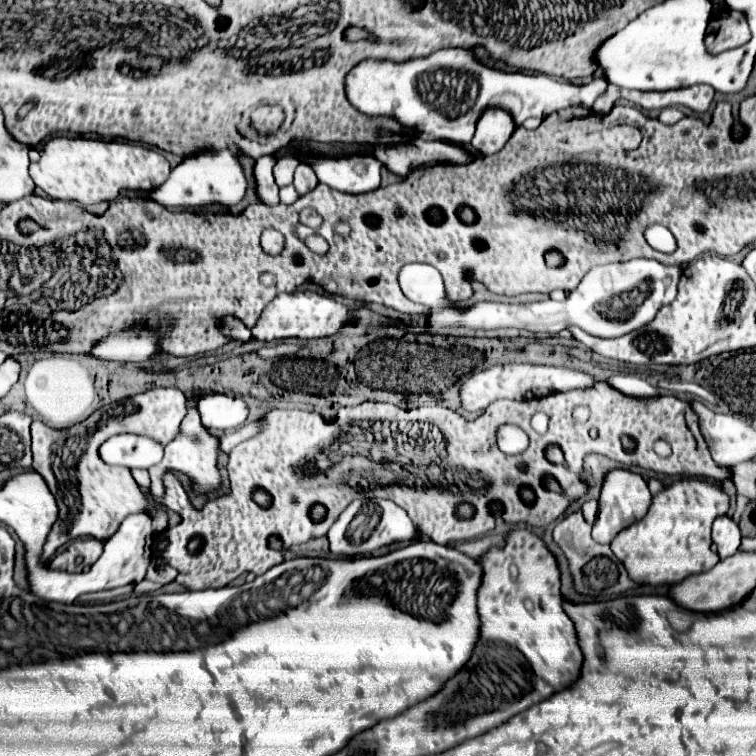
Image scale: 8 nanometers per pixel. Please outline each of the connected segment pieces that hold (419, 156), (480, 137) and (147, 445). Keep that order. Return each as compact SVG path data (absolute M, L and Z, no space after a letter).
M416 138L408 144L396 144L392 148L374 148L374 156L394 174L406 178L408 172L420 166L434 164L468 164L472 156L456 144L448 142L426 142Z
M490 108L480 116L470 144L484 156L494 154L508 142L514 128L514 120L508 112L500 108Z
M112 436L100 446L100 458L106 464L124 466L124 468L144 468L158 464L164 456L164 448L146 436Z

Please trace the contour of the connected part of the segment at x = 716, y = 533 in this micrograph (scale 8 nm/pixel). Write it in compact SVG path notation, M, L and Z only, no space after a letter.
M727 515L717 517L714 520L711 537L713 542L716 542L716 546L718 546L720 558L728 558L740 548L740 528Z

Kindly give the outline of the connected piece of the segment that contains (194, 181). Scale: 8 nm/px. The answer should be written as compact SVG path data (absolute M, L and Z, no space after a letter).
M206 150L206 152L198 152L194 156L184 158L182 164L172 170L166 182L146 196L156 200L158 204L164 204L166 208L172 208L172 206L196 208L196 206L208 206L208 204L234 206L244 198L244 194L246 194L246 178L244 178L240 160L232 156L232 152L228 150L222 150L222 152Z

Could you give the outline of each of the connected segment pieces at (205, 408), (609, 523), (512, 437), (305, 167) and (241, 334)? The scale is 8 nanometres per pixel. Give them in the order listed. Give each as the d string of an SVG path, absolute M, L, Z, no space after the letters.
M208 394L200 400L202 424L210 430L230 430L246 422L248 406L238 396L228 394Z
M612 470L606 474L598 502L600 502L600 508L598 508L598 518L592 526L592 538L600 544L610 544L620 530L636 524L638 520L646 516L652 504L652 494L642 476L628 472L628 470Z
M504 424L498 430L498 448L508 455L518 455L526 450L529 439L518 426Z
M304 162L298 164L296 174L294 174L293 185L295 186L299 196L312 192L312 190L318 186L316 172L312 170L310 164L304 164Z
M224 316L220 326L222 326L222 334L230 340L238 340L238 342L248 342L250 340L250 330L238 318Z

